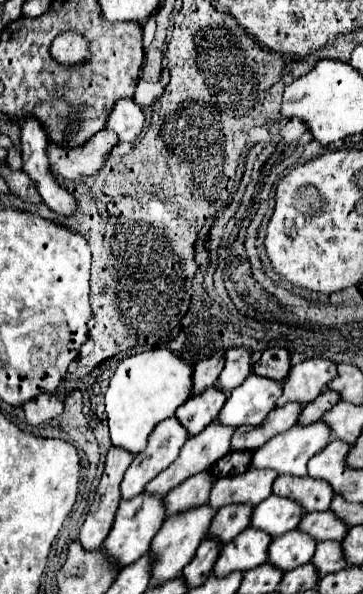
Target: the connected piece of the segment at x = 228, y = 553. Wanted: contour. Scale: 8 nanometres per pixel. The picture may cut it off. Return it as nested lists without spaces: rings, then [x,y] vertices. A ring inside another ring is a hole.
[[[243,530],[231,542],[221,548],[221,554],[213,566],[213,576],[225,578],[233,572],[245,572],[267,562],[267,540],[259,530]]]

